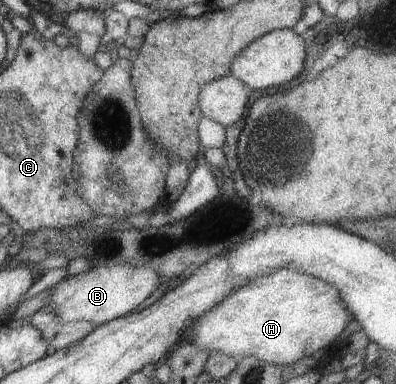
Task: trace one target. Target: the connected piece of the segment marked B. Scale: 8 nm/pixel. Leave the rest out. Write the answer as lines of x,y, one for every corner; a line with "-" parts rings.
94,265
86,272
65,276
50,288
48,304
61,322
87,321
102,325
122,317
139,306
158,286
157,274
148,267
128,265

